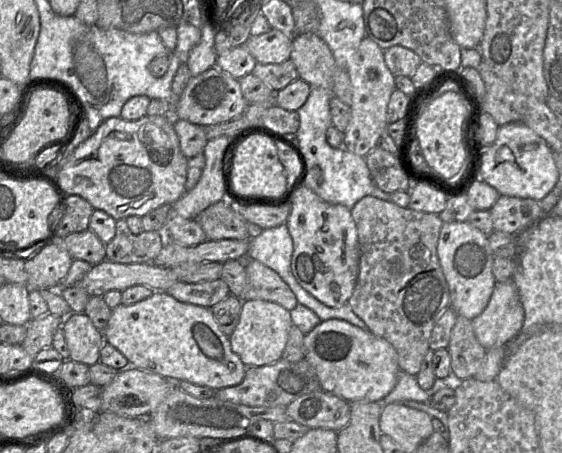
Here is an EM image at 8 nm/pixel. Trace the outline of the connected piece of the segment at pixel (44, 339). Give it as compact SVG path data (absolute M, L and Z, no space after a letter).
M50 313L32 318L26 325L26 336L21 346L31 356L36 356L44 348L52 347L54 333L61 327L65 318Z

